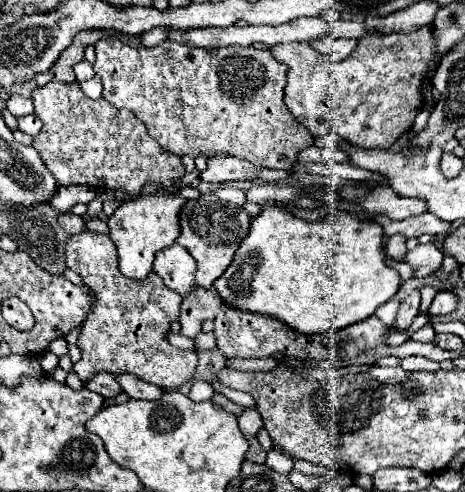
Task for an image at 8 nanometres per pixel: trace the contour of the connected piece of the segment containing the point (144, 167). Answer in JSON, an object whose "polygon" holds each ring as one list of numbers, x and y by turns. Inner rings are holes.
{"polygon":[[54,82,36,88,32,100,36,116,44,122,40,134,34,136,32,146,40,152,60,186,84,184,96,190,124,188,126,198,132,198,148,180,152,180,166,186,170,192,178,192,174,182,184,176,180,156,162,150,130,110,116,108,104,98,88,98,76,82]]}

